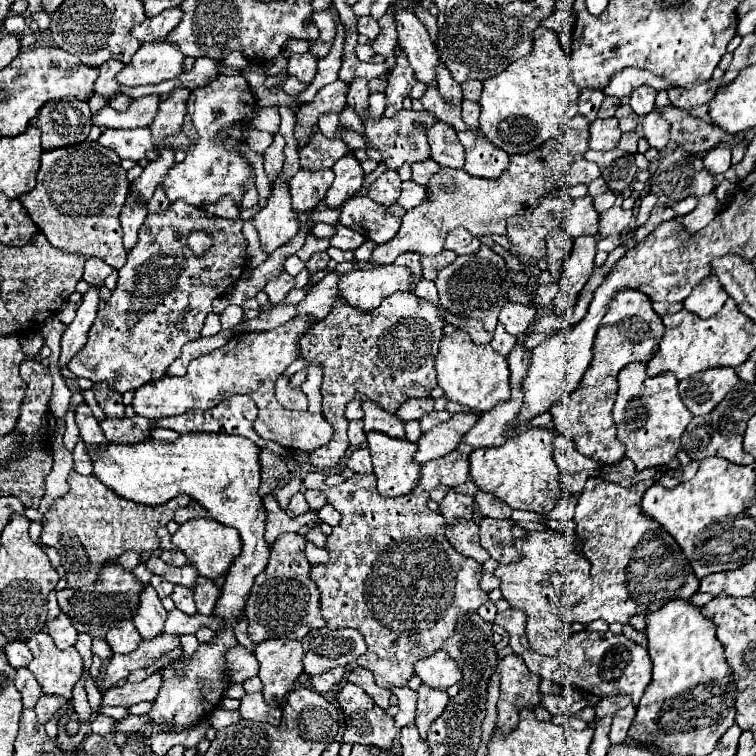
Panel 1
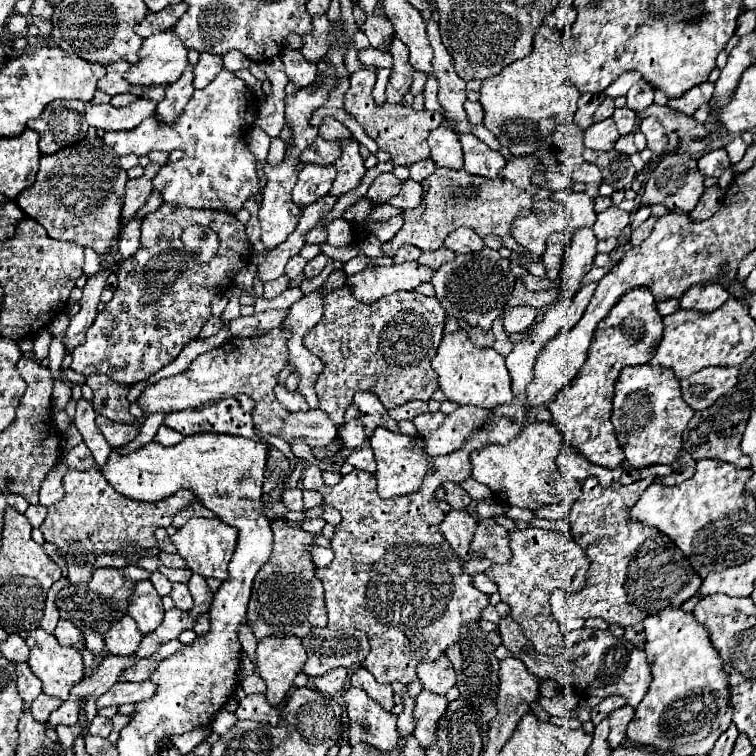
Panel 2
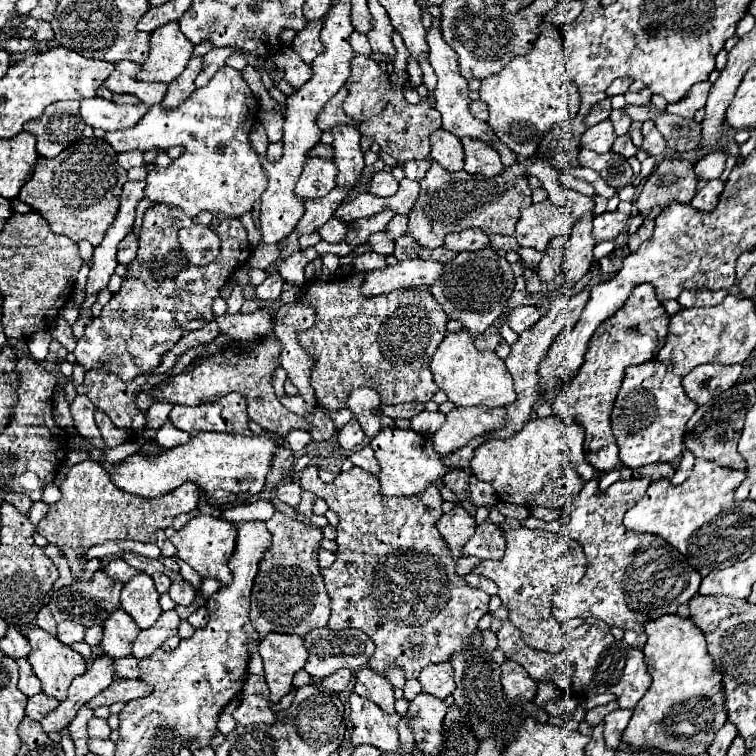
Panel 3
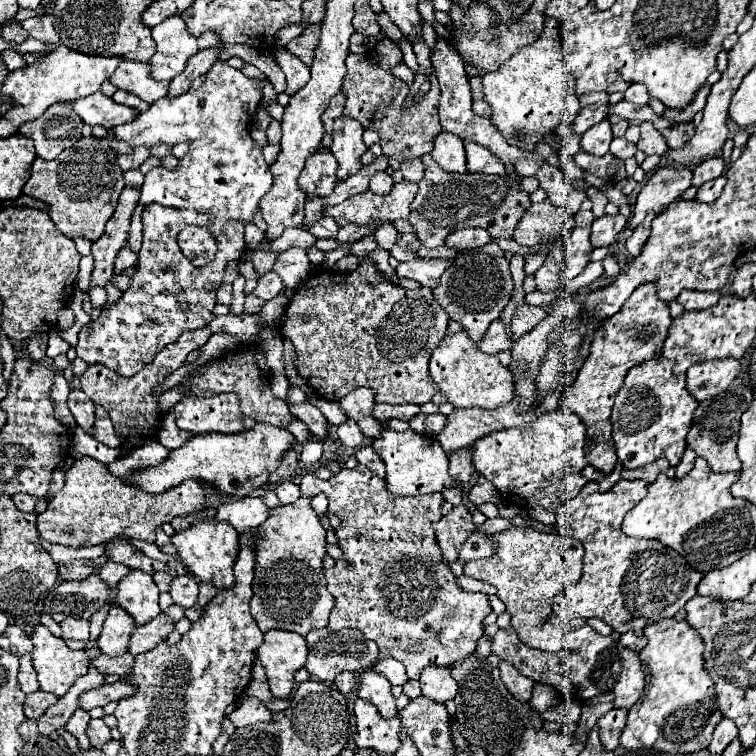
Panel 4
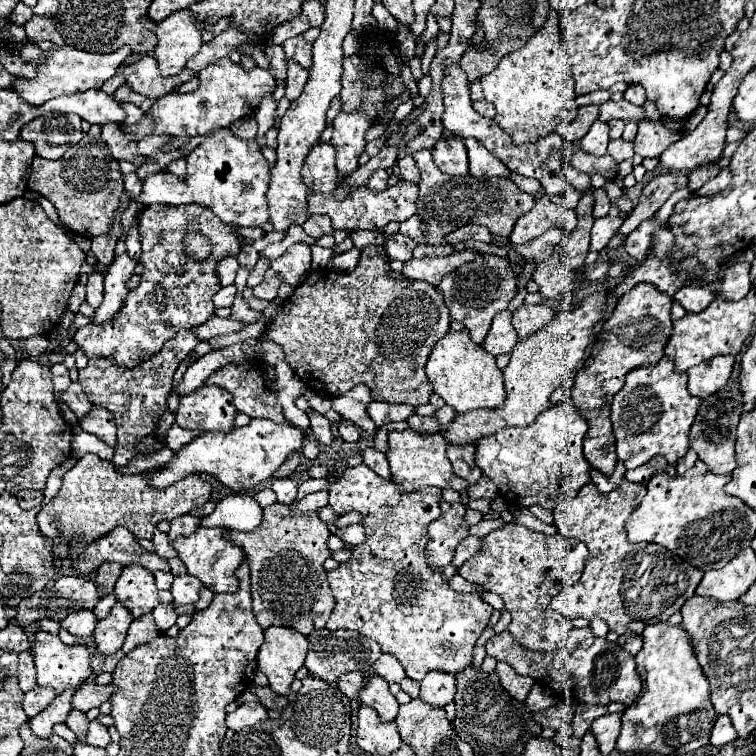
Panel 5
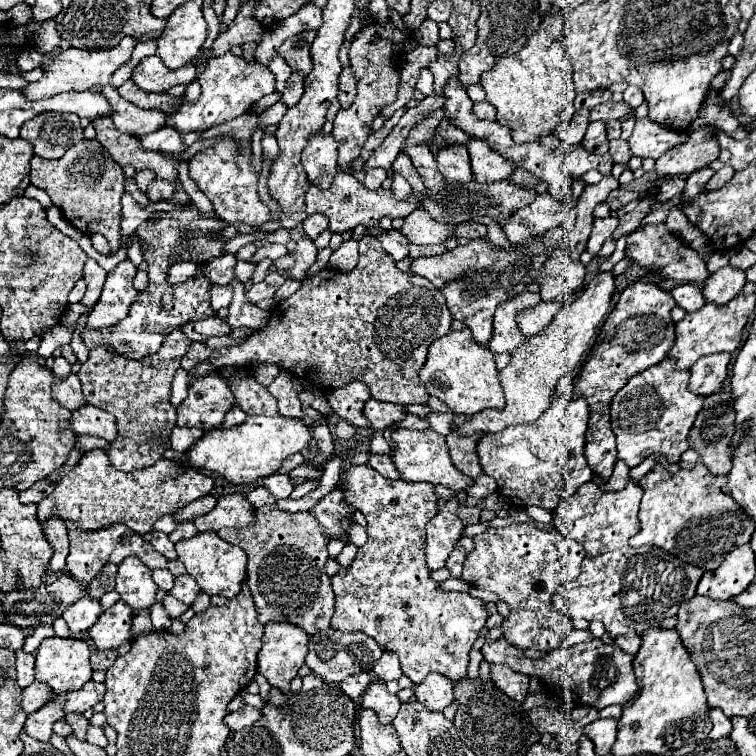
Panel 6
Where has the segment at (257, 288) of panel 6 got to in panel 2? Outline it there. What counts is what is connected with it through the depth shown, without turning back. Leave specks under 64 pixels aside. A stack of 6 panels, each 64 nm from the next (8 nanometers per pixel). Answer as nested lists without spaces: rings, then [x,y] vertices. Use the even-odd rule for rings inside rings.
[[[280,276],[276,280],[270,280],[264,284],[264,298],[276,298],[278,294],[282,294],[286,288],[288,288],[288,278],[286,276]]]

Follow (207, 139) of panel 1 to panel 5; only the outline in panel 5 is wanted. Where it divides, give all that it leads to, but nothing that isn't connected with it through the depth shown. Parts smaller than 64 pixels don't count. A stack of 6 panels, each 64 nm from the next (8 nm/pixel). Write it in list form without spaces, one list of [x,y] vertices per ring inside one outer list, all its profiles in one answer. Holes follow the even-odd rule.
[[[220,58],[216,62],[212,62],[208,68],[204,68],[200,72],[200,86],[196,92],[190,94],[176,94],[170,92],[164,98],[160,98],[154,108],[148,110],[148,116],[142,118],[136,126],[126,128],[124,132],[128,134],[130,140],[142,140],[150,134],[166,134],[166,136],[208,136],[196,150],[192,150],[186,158],[188,170],[186,170],[186,182],[178,180],[174,174],[168,172],[156,172],[150,174],[144,180],[144,190],[140,196],[140,202],[144,206],[152,206],[152,204],[172,204],[172,206],[180,206],[180,204],[200,204],[200,206],[208,206],[224,224],[236,224],[236,226],[262,226],[268,222],[268,202],[266,202],[266,190],[268,190],[268,176],[270,176],[270,166],[264,160],[258,144],[254,140],[240,140],[234,134],[226,132],[226,128],[234,122],[240,120],[242,116],[254,116],[254,108],[258,108],[260,100],[266,94],[272,94],[276,90],[276,80],[274,76],[266,70],[266,68],[252,68],[252,70],[244,70],[242,64],[232,62],[230,58]]]

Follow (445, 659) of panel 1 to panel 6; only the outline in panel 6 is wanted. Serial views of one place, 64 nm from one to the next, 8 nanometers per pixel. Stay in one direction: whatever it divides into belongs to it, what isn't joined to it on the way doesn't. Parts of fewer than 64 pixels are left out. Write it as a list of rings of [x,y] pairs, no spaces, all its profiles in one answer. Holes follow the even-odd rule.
[[[428,674],[422,684],[416,686],[416,700],[426,706],[430,712],[442,712],[448,704],[454,702],[452,682],[440,674]]]

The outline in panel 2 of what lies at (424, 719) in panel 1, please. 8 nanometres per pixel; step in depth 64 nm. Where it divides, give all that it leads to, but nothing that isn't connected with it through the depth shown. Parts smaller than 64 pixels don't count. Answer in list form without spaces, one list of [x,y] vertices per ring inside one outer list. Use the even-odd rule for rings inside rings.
[[[422,690],[414,702],[416,702],[416,706],[414,706],[414,722],[416,722],[414,736],[422,748],[430,748],[436,740],[438,720],[446,712],[448,700],[446,700],[446,696],[436,696],[434,692]]]

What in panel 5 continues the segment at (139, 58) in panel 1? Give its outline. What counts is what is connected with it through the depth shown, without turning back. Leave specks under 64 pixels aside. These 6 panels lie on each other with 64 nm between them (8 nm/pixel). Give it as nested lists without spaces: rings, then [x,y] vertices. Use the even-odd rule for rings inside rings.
[[[182,8],[164,18],[156,28],[156,36],[158,44],[154,56],[164,76],[178,74],[186,66],[188,58],[198,54],[202,48],[202,30],[198,28],[198,18],[190,8]]]

